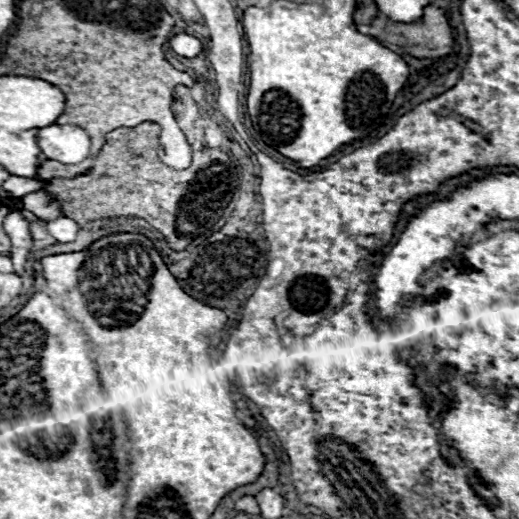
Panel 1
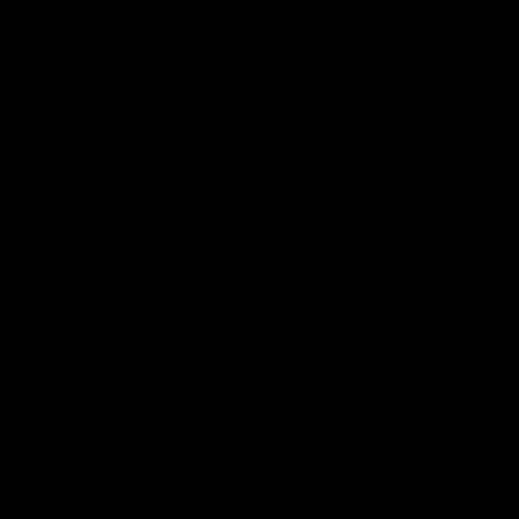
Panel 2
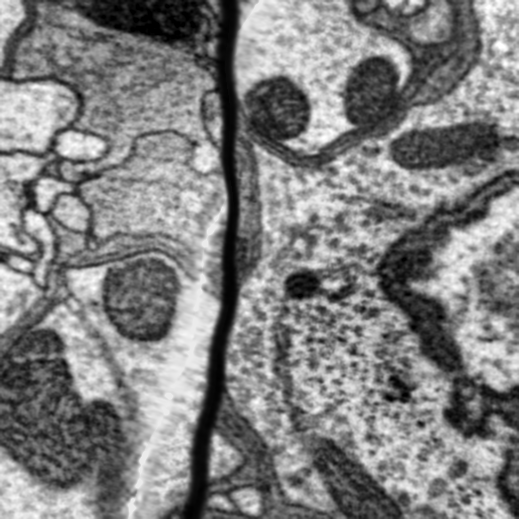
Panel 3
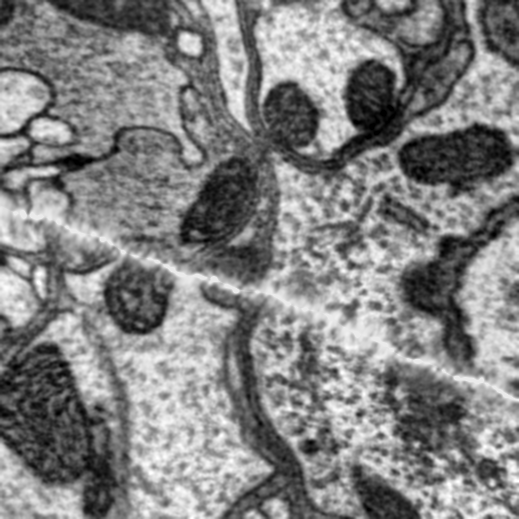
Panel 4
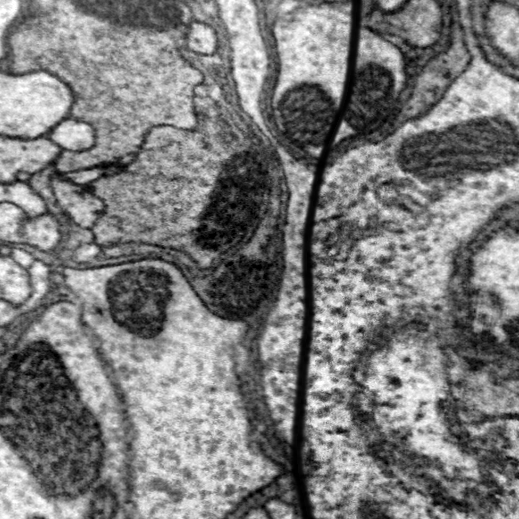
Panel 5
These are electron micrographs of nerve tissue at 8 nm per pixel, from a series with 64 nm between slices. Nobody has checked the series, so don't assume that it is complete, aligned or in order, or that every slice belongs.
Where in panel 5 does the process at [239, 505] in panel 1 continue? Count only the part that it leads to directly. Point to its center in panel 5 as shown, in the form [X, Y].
[257, 518]

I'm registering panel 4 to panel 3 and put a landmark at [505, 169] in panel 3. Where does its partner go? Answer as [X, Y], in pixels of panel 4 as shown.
[502, 185]

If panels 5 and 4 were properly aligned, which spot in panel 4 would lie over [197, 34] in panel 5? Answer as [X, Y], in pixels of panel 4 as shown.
[186, 37]

